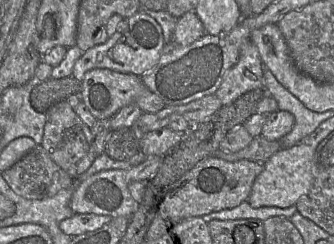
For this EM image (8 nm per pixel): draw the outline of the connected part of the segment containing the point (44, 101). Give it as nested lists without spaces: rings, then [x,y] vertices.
[[[73,76],[35,81],[30,94],[32,107],[46,113],[53,105],[65,101],[70,95],[80,95],[82,84]]]

